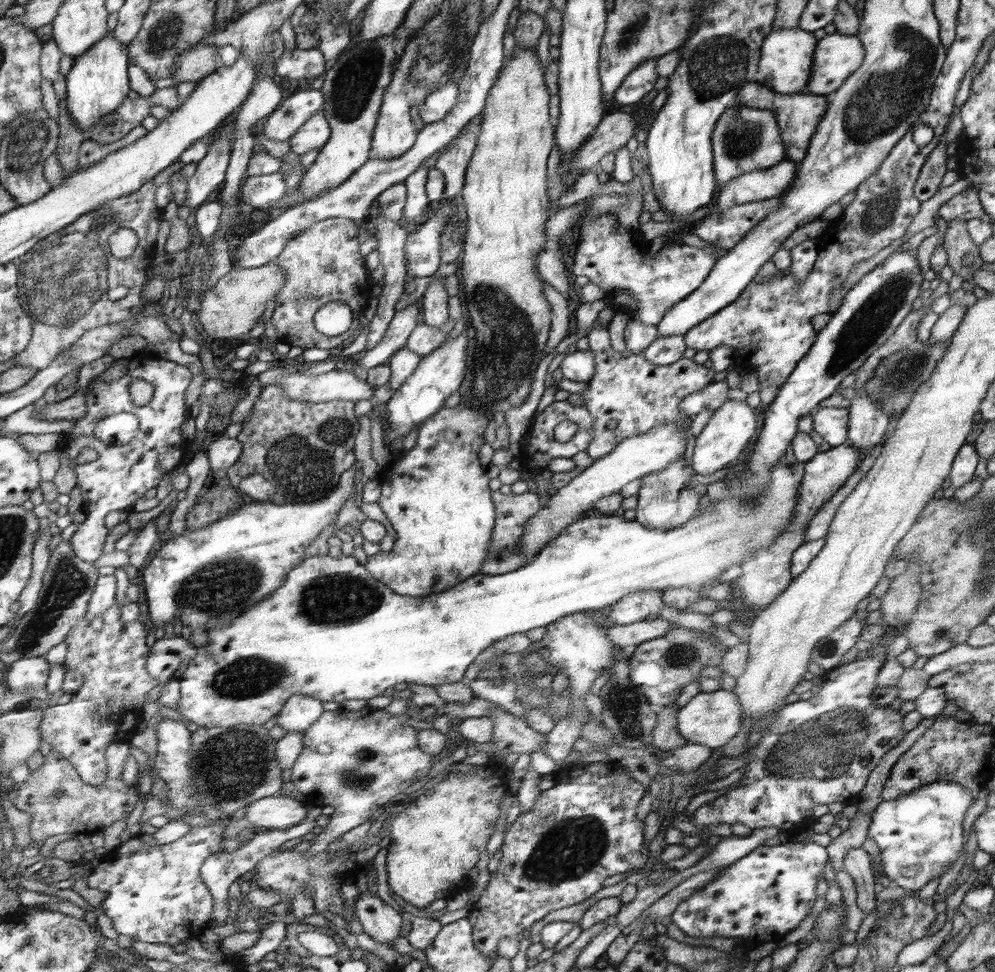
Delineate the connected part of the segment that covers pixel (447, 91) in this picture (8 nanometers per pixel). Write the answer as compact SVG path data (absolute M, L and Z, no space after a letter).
M450 80L446 84L440 85L436 91L424 99L424 103L420 103L418 112L422 122L427 125L442 120L456 105L458 93L460 93L458 83L455 81Z

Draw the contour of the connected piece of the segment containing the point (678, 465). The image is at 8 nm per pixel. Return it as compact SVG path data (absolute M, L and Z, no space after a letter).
M685 456L677 462L668 464L658 473L648 474L642 478L642 487L637 493L637 508L635 520L646 528L672 530L694 519L700 510L700 497L706 493L707 486L700 484L685 488L686 481L695 473L692 466L686 464Z

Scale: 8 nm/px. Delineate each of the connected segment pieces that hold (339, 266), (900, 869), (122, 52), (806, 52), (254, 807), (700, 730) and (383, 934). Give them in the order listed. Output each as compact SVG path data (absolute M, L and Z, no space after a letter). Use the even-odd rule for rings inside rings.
M334 218L310 226L310 228L304 230L304 232L302 232L301 234L298 234L293 240L290 240L286 244L284 251L280 253L279 256L276 258L275 263L280 268L280 271L283 273L283 276L286 278L282 289L280 289L279 294L276 295L275 298L276 304L274 311L272 313L272 324L276 329L276 333L278 335L277 336L278 342L280 343L284 342L290 345L290 347L301 348L303 351L311 348L318 348L318 349L330 351L333 348L341 347L344 340L347 340L348 338L350 338L350 336L356 334L361 329L358 323L358 316L360 315L360 313L366 310L366 306L368 305L368 300L370 300L370 286L366 284L366 282L368 282L368 276L366 276L366 268L364 268L364 264L362 264L362 260L360 260L360 256L361 256L360 252L358 252L358 246L360 246L360 244L358 244L359 240L356 240L356 236L358 236L358 226L356 226L356 223L357 222L354 222L349 219ZM332 300L342 300L342 302L348 304L348 306L350 306L350 308L352 308L353 310L354 321L353 324L351 325L351 328L347 332L344 332L344 334L340 334L339 336L334 336L334 337L328 337L316 331L313 318L314 318L314 314L316 314L316 312L318 312L318 310L320 310L320 308L322 308L324 304L328 304L328 302L332 302Z
M949 780L918 787L876 805L867 836L880 848L885 875L906 890L921 889L930 880L940 878L962 854L962 823L972 803L970 790Z
M108 33L104 39L92 45L90 50L75 58L70 71L65 75L66 107L82 132L88 132L102 115L115 111L127 98L131 89L128 76L130 66L127 46L120 43L112 33Z
M799 26L772 29L763 42L758 78L755 81L779 93L808 92L808 81L810 81L812 74L812 61L815 58L815 50L816 38L806 29L801 29Z
M284 794L256 800L247 806L245 812L245 818L255 827L268 830L290 829L308 818L307 803Z
M730 690L701 692L679 710L678 730L688 742L718 749L740 732L742 710L739 698Z
M362 892L354 905L357 919L368 936L388 945L400 937L402 916L392 906L384 903L377 894Z

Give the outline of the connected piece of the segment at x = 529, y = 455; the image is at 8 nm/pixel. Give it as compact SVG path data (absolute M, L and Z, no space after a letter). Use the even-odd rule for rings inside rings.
M566 399L552 402L552 404L547 406L541 414L533 417L530 425L531 427L526 436L526 438L529 437L530 439L529 444L527 441L526 445L522 448L522 451L520 451L520 454L514 456L522 462L522 469L520 471L529 470L530 468L541 472L546 468L546 462L550 462L552 458L562 457L572 459L578 452L586 450L591 444L594 423L596 423L596 420L592 418L592 414L588 412L588 409L585 406L571 404ZM563 419L575 422L578 425L578 430L569 441L561 443L554 438L554 428L556 428Z

